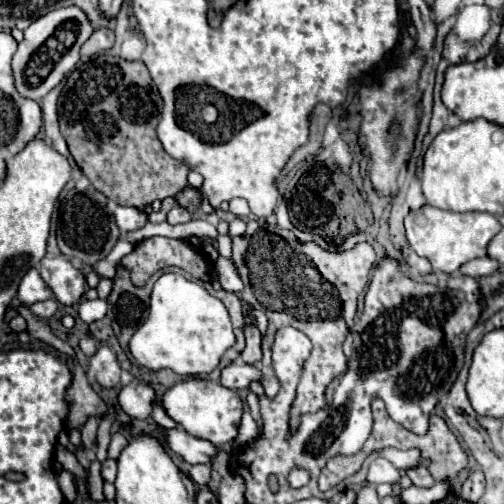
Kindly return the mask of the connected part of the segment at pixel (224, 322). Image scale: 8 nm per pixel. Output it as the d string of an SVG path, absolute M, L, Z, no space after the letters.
M162 274L156 280L148 309L150 316L130 340L132 356L148 370L170 368L186 376L210 374L218 366L222 354L234 346L234 332L226 306L200 284L180 274Z

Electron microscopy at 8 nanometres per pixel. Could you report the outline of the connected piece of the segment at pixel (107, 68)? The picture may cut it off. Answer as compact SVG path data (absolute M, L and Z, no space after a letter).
M100 54L86 64L78 64L78 68L66 78L66 84L58 98L60 132L68 144L72 158L76 160L82 174L90 180L90 184L108 200L114 200L120 206L134 206L142 210L154 200L176 196L188 186L186 174L190 170L164 152L156 136L158 120L158 92L152 84L150 74L146 72L146 66L142 62L128 62L110 54Z

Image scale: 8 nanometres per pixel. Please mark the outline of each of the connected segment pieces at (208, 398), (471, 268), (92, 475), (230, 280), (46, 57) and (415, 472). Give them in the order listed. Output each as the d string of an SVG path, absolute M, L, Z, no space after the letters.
M190 378L176 382L172 388L168 388L162 396L162 406L166 414L182 426L188 434L208 440L216 446L224 446L232 442L238 434L238 424L240 424L240 414L242 414L242 400L240 396L224 388L222 384L214 380L202 380L202 378Z
M476 258L476 260L470 260L468 264L462 264L460 266L460 272L464 276L472 276L472 278L480 278L480 276L488 276L488 274L494 274L498 270L498 262L492 260L492 258Z
M90 462L90 468L88 468L88 496L96 502L104 500L104 492L102 492L102 476L100 476L100 462Z
M220 256L218 262L216 262L216 268L218 268L218 276L220 276L222 288L228 288L228 290L242 290L242 280L240 280L238 270L236 270L236 266L234 266L232 260Z
M58 8L38 18L24 30L24 40L18 44L18 50L12 60L16 88L24 98L40 100L46 96L58 82L62 82L80 60L80 46L90 38L92 26L86 14L76 8Z
M416 466L416 468L410 468L408 472L408 478L412 480L412 484L414 486L418 486L418 488L430 488L430 486L434 486L434 478L432 478L432 474L428 472L428 468L426 466Z

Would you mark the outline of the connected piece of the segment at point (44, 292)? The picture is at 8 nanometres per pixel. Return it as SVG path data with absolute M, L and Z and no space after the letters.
M30 268L24 278L20 280L20 286L18 286L18 300L24 304L24 306L32 306L40 300L48 300L52 296L52 290L46 286L46 282L42 280L42 276L38 274L36 268Z

